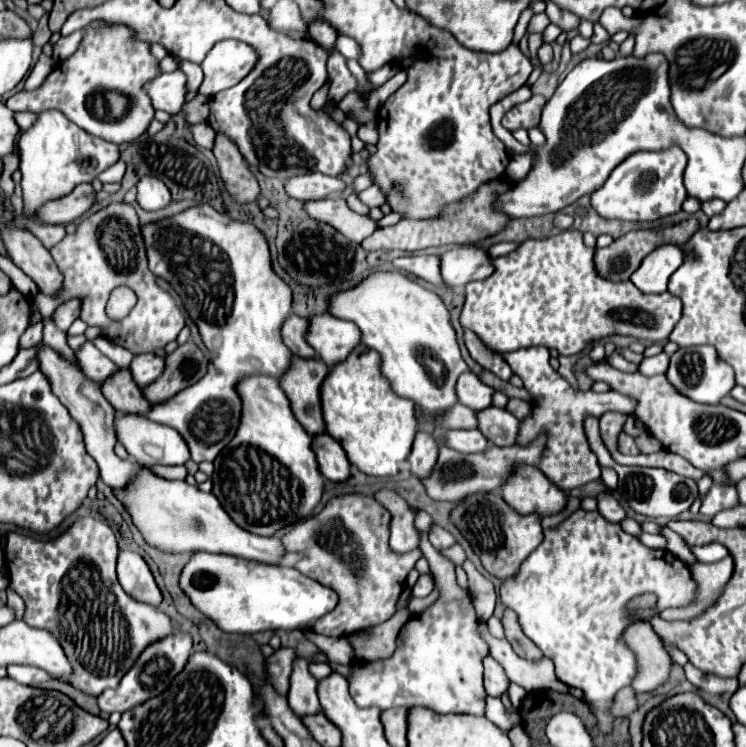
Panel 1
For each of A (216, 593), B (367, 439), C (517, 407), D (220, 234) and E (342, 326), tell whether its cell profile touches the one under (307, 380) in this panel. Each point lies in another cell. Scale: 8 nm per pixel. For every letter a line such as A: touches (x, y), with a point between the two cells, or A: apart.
A: apart
B: touches (320, 402)
C: apart
D: touches (288, 368)
E: touches (324, 362)

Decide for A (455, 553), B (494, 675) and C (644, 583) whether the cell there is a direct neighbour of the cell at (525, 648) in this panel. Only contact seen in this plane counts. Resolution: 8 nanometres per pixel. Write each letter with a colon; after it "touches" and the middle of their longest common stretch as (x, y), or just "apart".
A: apart
B: apart
C: touches (524, 632)

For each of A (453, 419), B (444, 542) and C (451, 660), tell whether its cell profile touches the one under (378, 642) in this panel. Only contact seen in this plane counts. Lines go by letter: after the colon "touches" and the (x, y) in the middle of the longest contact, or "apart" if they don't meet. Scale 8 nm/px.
A: apart
B: apart
C: touches (381, 659)

